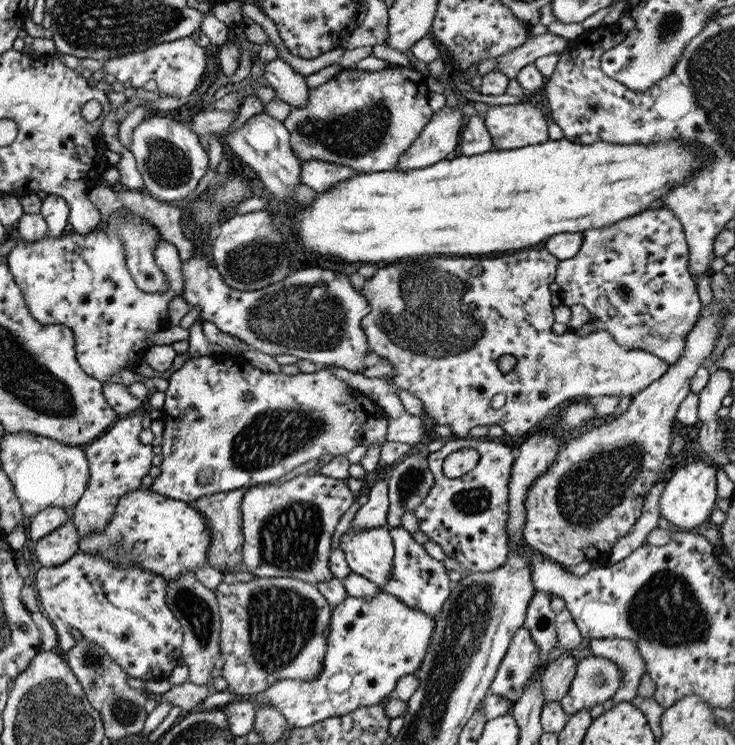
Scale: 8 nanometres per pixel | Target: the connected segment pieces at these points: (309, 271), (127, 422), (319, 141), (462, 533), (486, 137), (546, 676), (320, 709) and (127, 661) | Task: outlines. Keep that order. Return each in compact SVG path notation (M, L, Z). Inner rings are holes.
M194 252L181 269L185 285L180 297L183 302L191 306L191 310L200 307L199 319L196 322L214 323L223 333L240 339L259 352L273 357L291 355L302 360L310 360L316 365L334 366L354 373L366 370L374 360L368 354L368 342L364 336L364 328L360 324L368 315L370 306L366 302L367 298L363 297L360 291L356 291L356 288L350 284L348 276L344 274L322 270L322 268L304 268L269 284L266 288L239 291L228 286L215 265L209 263L208 259L199 253Z
M145 414L118 419L103 436L92 442L84 453L89 464L90 476L85 493L72 509L73 523L78 529L80 539L92 531L103 531L105 524L116 508L117 500L128 491L142 485L142 478L150 472L158 461L158 451L152 444L142 444L139 434L142 432L142 420Z
M390 66L373 72L344 69L320 87L309 88L306 107L292 107L283 125L290 133L293 153L300 162L316 159L351 166L362 173L396 171L400 155L408 150L432 118L433 112L428 104L428 94L433 87L430 80L412 67Z
M451 437L443 441L441 450L428 454L425 461L432 471L434 484L428 496L414 510L418 519L419 530L422 530L429 540L433 540L442 547L446 556L454 558L472 573L490 572L500 568L507 559L509 550L509 536L507 535L507 520L509 517L509 480L514 464L514 454L502 440L485 438ZM462 448L474 448L480 454L479 463L474 470L460 478L447 478L442 471L443 460L452 452Z
M483 115L467 117L459 139L459 154L474 156L492 150L492 137L486 128Z
M566 650L562 651L560 657L547 664L541 676L545 704L561 700L575 680L576 669L576 656Z
M386 592L372 598L346 597L331 610L331 633L328 635L327 651L320 675L311 681L282 679L255 695L252 702L256 708L262 703L275 706L292 727L309 727L325 719L333 719L354 712L357 708L374 706L390 696L398 681L414 673L424 660L435 629L436 617L409 607Z
M79 551L64 564L41 567L33 584L38 596L38 606L57 632L60 650L67 652L76 644L70 630L78 630L82 638L100 645L113 661L132 678L142 680L168 679L173 668L183 663L181 648L183 628L175 614L168 608L166 598L167 581L162 575L143 568L115 566L99 554Z

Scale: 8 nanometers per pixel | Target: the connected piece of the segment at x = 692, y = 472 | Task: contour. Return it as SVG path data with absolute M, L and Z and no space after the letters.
M700 460L688 463L669 475L664 492L660 499L660 514L670 521L673 530L698 530L702 525L709 524L710 515L717 509L716 501L716 472L717 467Z

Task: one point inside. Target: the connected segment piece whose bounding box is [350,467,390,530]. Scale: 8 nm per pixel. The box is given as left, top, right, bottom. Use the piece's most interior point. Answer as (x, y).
(373, 514)

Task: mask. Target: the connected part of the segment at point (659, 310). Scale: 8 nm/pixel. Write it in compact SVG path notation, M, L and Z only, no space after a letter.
M665 207L648 208L614 224L581 233L583 243L576 256L561 260L557 266L555 281L561 288L562 305L581 304L590 313L589 324L597 323L594 332L608 332L623 349L644 350L674 366L702 308L695 280L689 273L689 248L680 219Z

